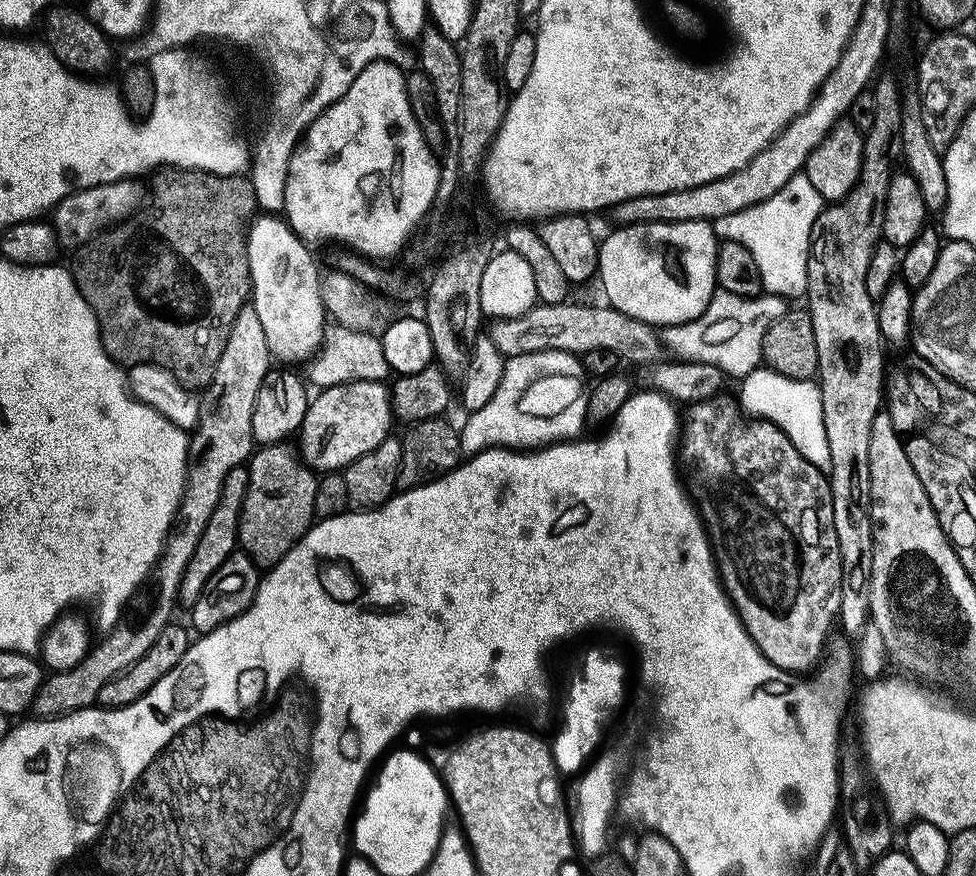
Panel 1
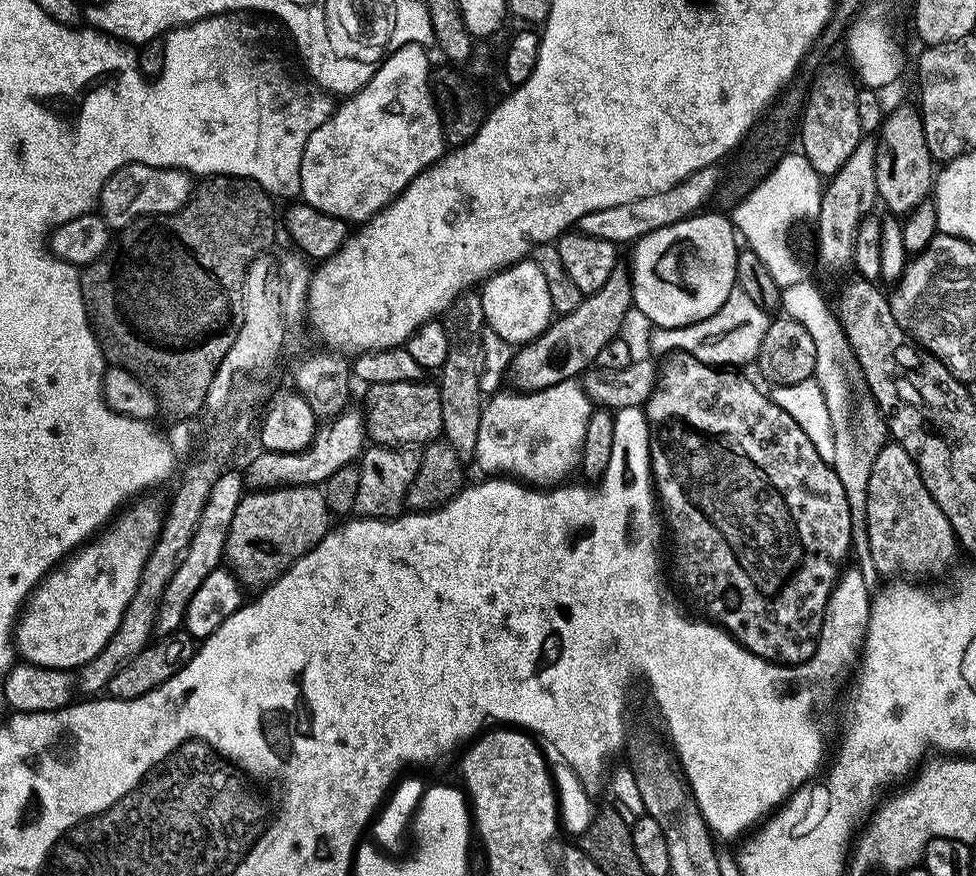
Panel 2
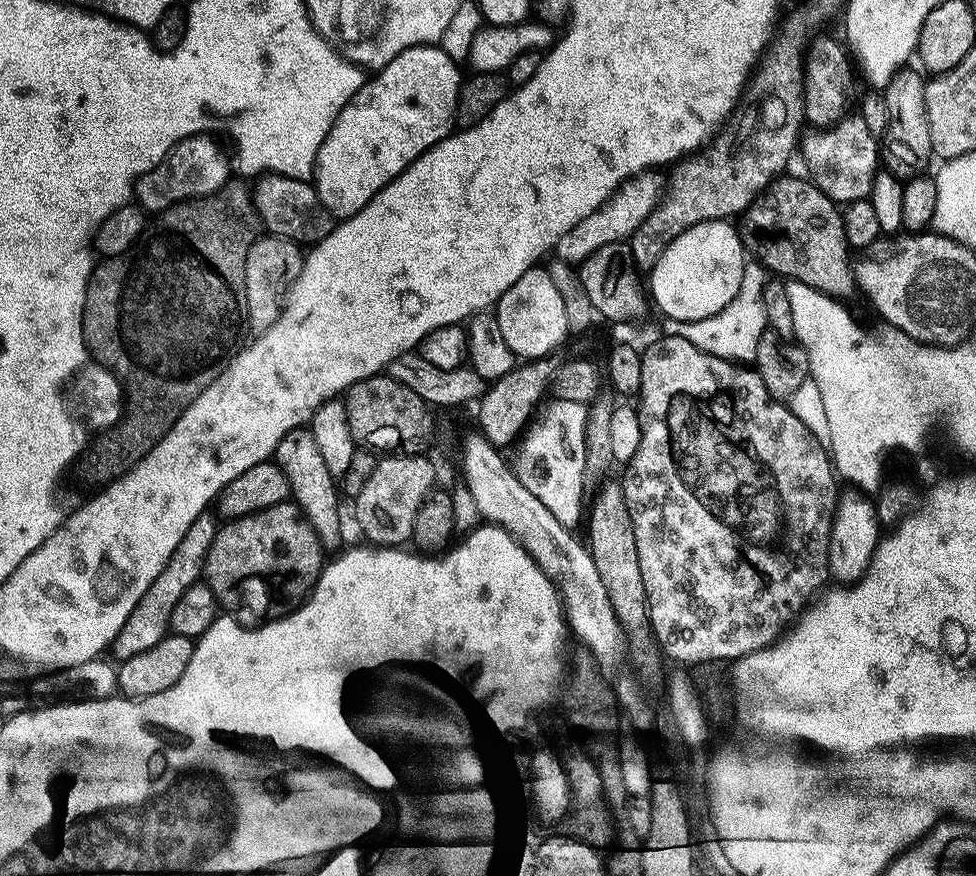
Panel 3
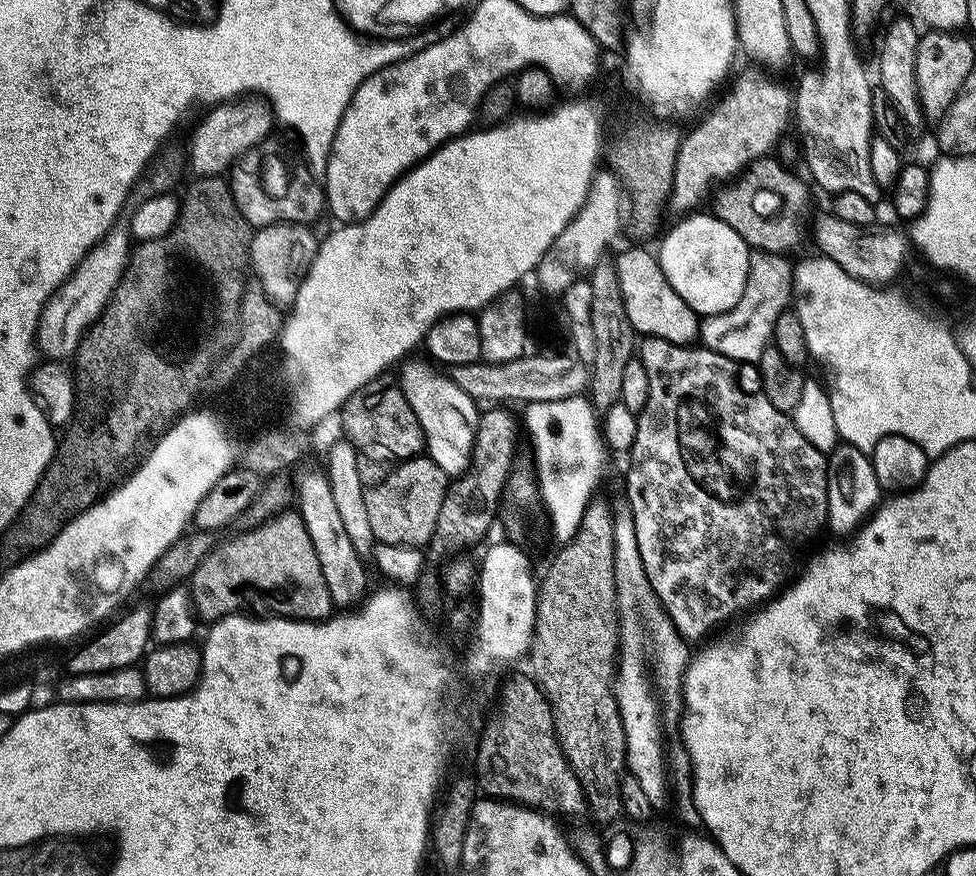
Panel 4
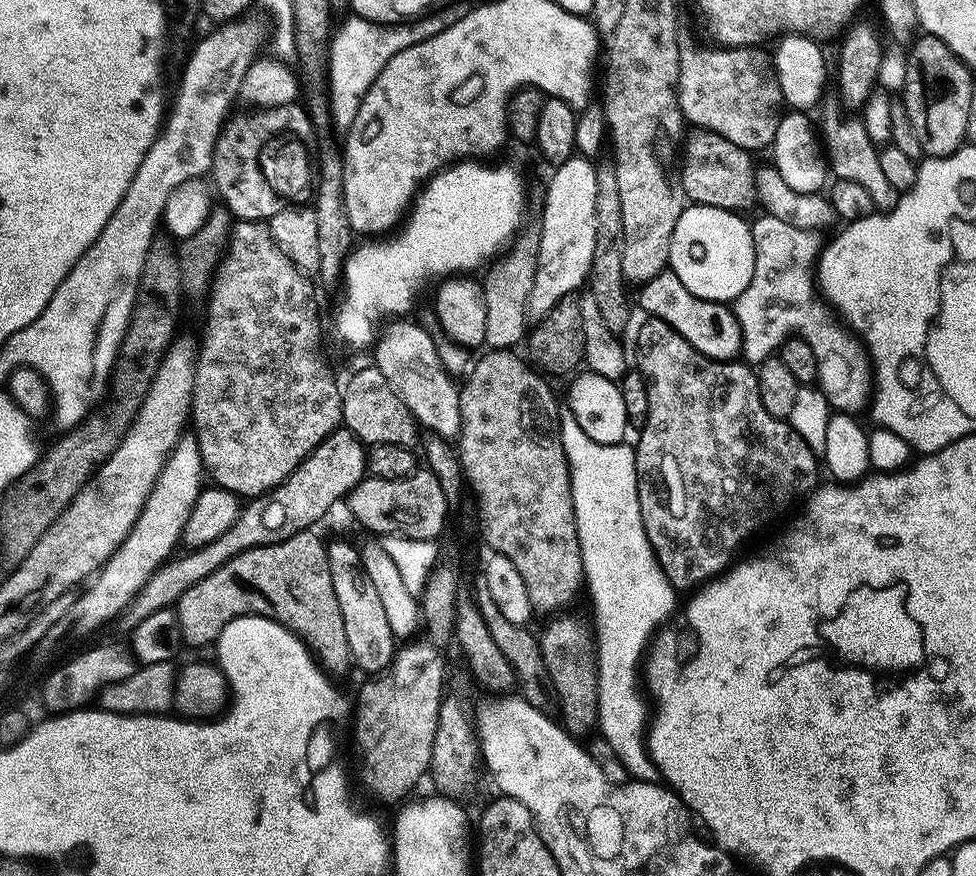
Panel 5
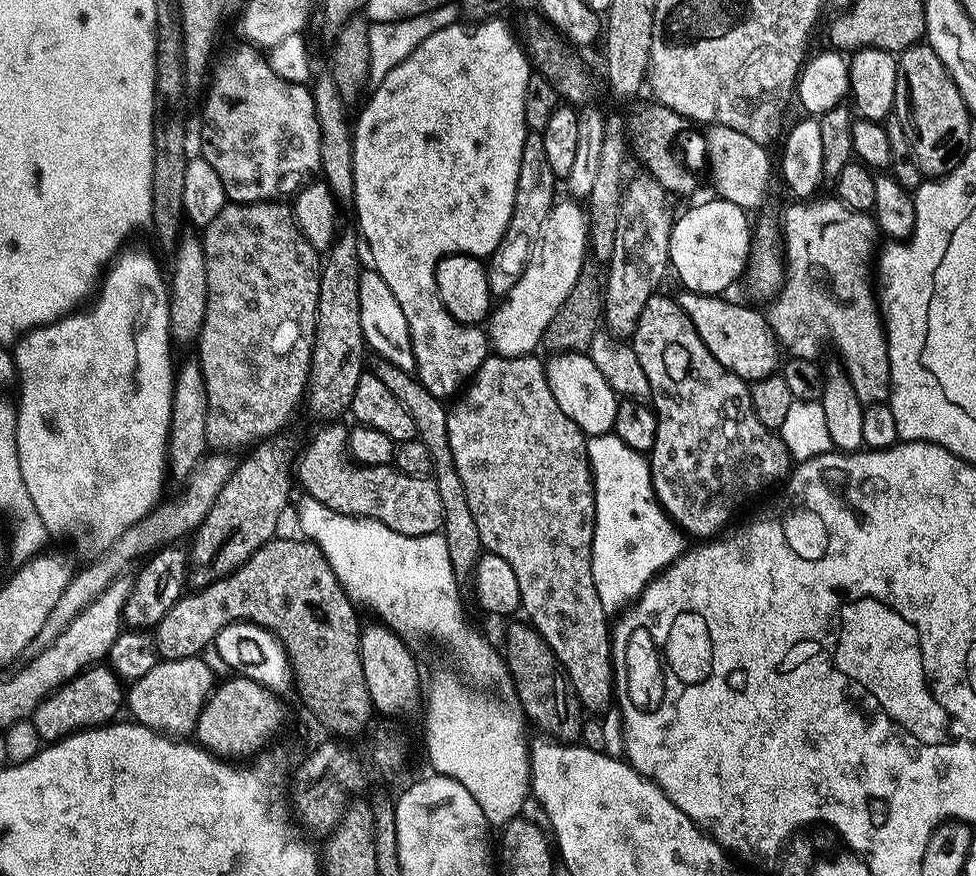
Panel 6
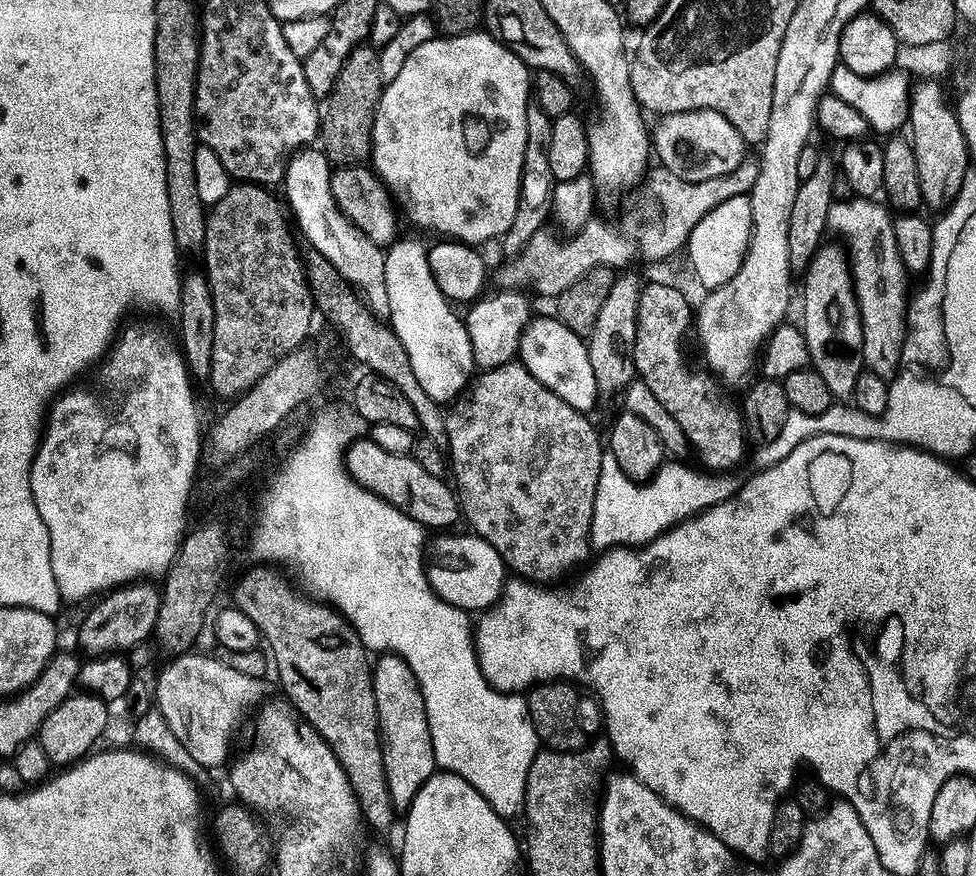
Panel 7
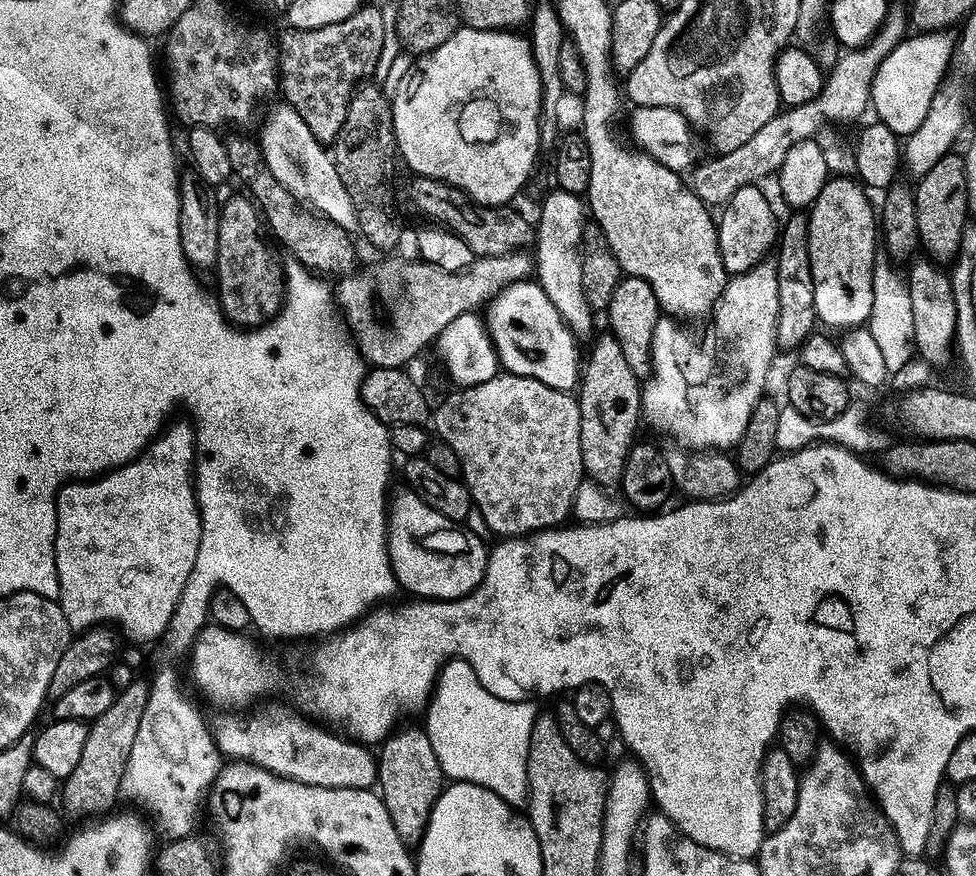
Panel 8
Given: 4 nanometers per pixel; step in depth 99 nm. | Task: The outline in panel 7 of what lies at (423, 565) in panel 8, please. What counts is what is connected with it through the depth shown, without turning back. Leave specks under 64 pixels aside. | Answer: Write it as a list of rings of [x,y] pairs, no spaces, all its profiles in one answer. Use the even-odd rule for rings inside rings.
[[[478,535],[452,536],[440,548],[436,565],[428,568],[432,589],[450,606],[461,608],[469,614],[483,614],[504,596],[504,586],[510,579],[504,559]]]

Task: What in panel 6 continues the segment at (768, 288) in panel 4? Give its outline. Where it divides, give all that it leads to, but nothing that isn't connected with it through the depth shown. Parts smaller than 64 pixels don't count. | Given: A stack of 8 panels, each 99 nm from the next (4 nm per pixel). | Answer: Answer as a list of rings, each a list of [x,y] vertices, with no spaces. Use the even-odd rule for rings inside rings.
[[[829,198],[829,200],[813,199],[811,202],[796,202],[792,209],[782,217],[783,243],[786,245],[786,279],[779,289],[776,301],[769,308],[766,308],[766,317],[771,324],[773,332],[776,333],[777,340],[781,345],[796,344],[800,340],[800,332],[813,332],[824,344],[833,344],[840,351],[839,359],[842,361],[845,370],[848,371],[850,382],[865,406],[872,404],[887,404],[892,395],[892,367],[890,366],[890,350],[888,349],[888,332],[884,328],[884,317],[880,310],[880,301],[878,299],[878,288],[874,283],[874,261],[878,256],[878,247],[876,248],[876,239],[881,239],[882,233],[873,217],[866,212],[855,212],[846,207],[838,199]]]

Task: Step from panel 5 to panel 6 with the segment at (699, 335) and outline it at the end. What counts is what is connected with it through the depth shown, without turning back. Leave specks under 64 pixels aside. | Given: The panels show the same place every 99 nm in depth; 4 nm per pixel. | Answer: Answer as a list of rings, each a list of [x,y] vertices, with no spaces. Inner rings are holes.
[[[681,291],[678,302],[682,310],[694,322],[698,334],[710,354],[726,366],[728,372],[738,374],[744,380],[757,382],[777,375],[782,368],[780,351],[782,345],[776,338],[771,324],[763,311],[755,312],[752,308],[743,308],[740,304],[731,304],[720,296],[700,296],[697,292]]]

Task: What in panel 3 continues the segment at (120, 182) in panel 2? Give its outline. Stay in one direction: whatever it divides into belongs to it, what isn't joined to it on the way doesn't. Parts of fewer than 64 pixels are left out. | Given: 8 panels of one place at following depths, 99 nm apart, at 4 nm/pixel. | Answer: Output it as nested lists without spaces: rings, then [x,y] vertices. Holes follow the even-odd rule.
[[[205,134],[191,136],[176,144],[171,154],[137,184],[136,198],[139,205],[147,213],[163,214],[175,205],[209,196],[224,188],[232,178],[232,160],[215,140],[215,137]]]

